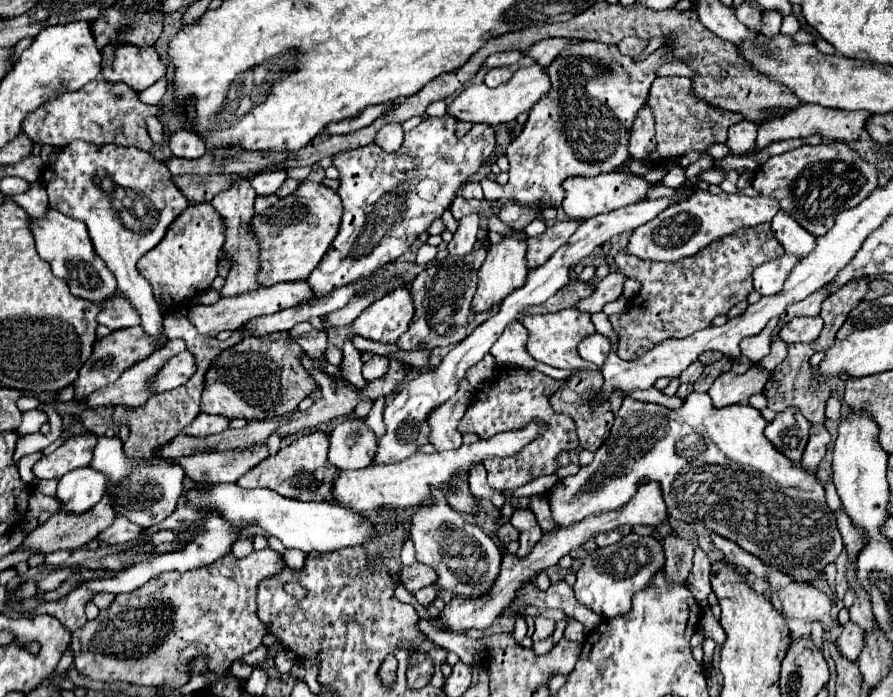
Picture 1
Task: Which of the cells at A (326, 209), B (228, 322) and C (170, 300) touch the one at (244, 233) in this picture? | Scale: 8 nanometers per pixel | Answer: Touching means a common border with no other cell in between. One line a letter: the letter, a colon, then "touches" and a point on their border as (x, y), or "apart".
A: touches (258, 248)
B: touches (241, 293)
C: touches (225, 227)

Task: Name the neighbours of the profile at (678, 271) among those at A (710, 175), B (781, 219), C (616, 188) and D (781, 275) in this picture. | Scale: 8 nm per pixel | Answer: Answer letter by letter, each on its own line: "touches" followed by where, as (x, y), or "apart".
A: apart
B: touches (776, 238)
C: apart
D: touches (763, 264)

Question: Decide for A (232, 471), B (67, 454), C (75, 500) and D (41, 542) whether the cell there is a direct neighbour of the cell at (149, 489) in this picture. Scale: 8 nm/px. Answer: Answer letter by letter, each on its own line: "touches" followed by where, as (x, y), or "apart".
A: touches (182, 470)
B: touches (93, 451)
C: touches (101, 472)
D: touches (113, 502)

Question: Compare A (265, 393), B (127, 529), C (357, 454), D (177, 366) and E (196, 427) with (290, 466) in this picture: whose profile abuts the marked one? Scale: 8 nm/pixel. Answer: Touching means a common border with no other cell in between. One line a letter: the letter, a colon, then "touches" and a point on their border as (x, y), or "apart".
A: apart
B: apart
C: touches (327, 454)
D: apart
E: apart

